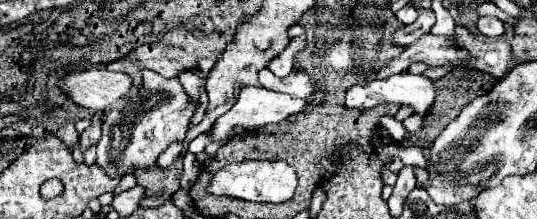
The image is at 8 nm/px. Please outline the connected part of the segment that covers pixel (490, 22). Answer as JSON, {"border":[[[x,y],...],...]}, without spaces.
{"border":[[[481,16],[477,22],[477,28],[483,36],[489,36],[489,38],[499,38],[505,32],[503,22],[495,16]]]}

